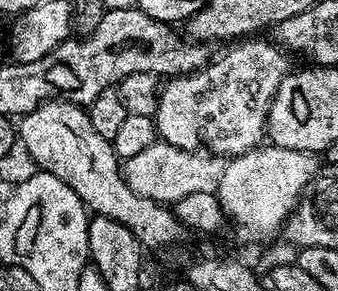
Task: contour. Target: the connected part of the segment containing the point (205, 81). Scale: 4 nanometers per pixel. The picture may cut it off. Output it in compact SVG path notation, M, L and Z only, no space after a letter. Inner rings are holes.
M264 38L245 39L243 42L229 47L232 49L230 49L229 52L221 58L221 60L213 59L207 68L201 68L199 72L190 76L181 76L179 78L169 79L167 83L161 87L160 101L156 103L156 115L154 119L156 122L156 135L161 141L163 141L163 143L169 144L170 146L178 146L187 152L207 150L209 153L211 153L211 155L219 156L221 158L240 156L243 152L248 152L252 148L261 147L262 141L266 136L266 129L268 126L268 111L272 105L272 99L278 90L278 86L282 82L282 78L287 76L290 71L290 65L288 65L288 59L290 59L290 56L287 51L281 50L275 43L269 42L269 44L267 44L266 41L260 39Z

